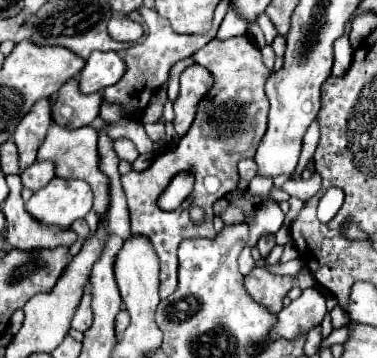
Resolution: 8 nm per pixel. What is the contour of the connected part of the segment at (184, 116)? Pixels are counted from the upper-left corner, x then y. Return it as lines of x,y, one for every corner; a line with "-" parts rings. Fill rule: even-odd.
191,64
183,70
181,74
181,90
177,100
173,102
175,108
175,132
179,136
183,136
193,118
195,118
195,106
199,102
199,98
203,98
203,94
207,94
207,90
211,88
211,74
207,74
207,70
199,64

